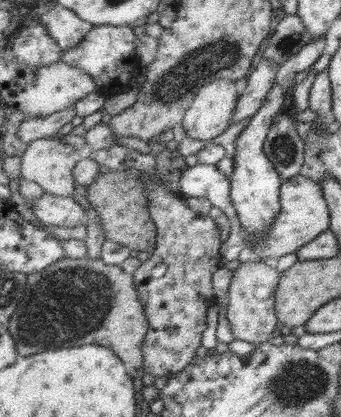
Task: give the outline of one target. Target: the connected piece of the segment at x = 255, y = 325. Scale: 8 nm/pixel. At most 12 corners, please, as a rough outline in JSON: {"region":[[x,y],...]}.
{"region":[[233,271],[226,316],[236,340],[260,345],[278,324],[278,271]]}

